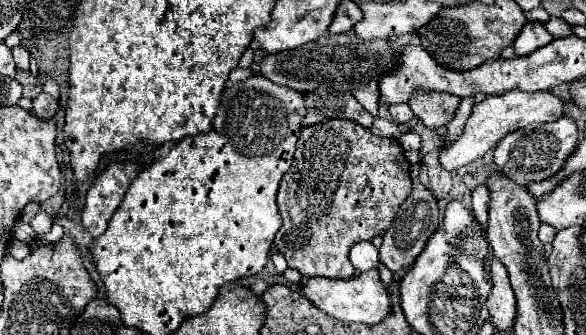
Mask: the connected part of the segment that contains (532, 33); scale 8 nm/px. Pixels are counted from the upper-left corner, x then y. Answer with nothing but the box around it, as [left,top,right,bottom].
[514,20,552,56]

